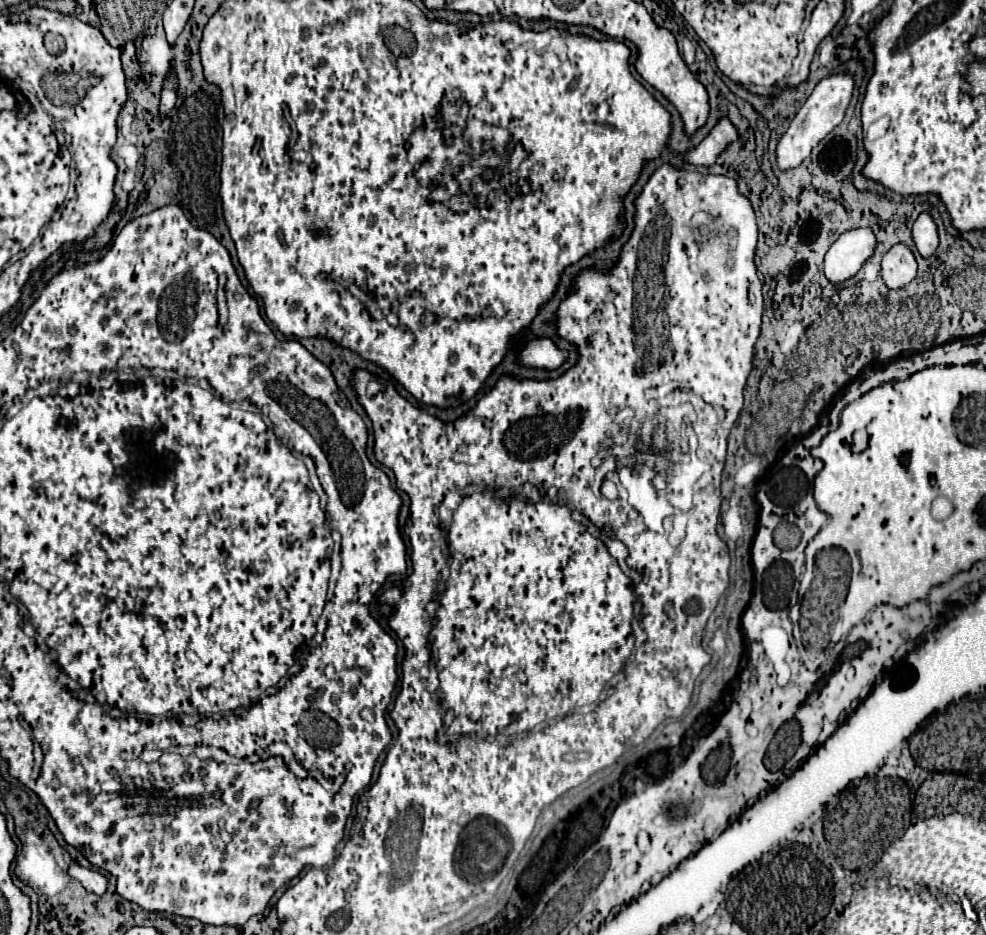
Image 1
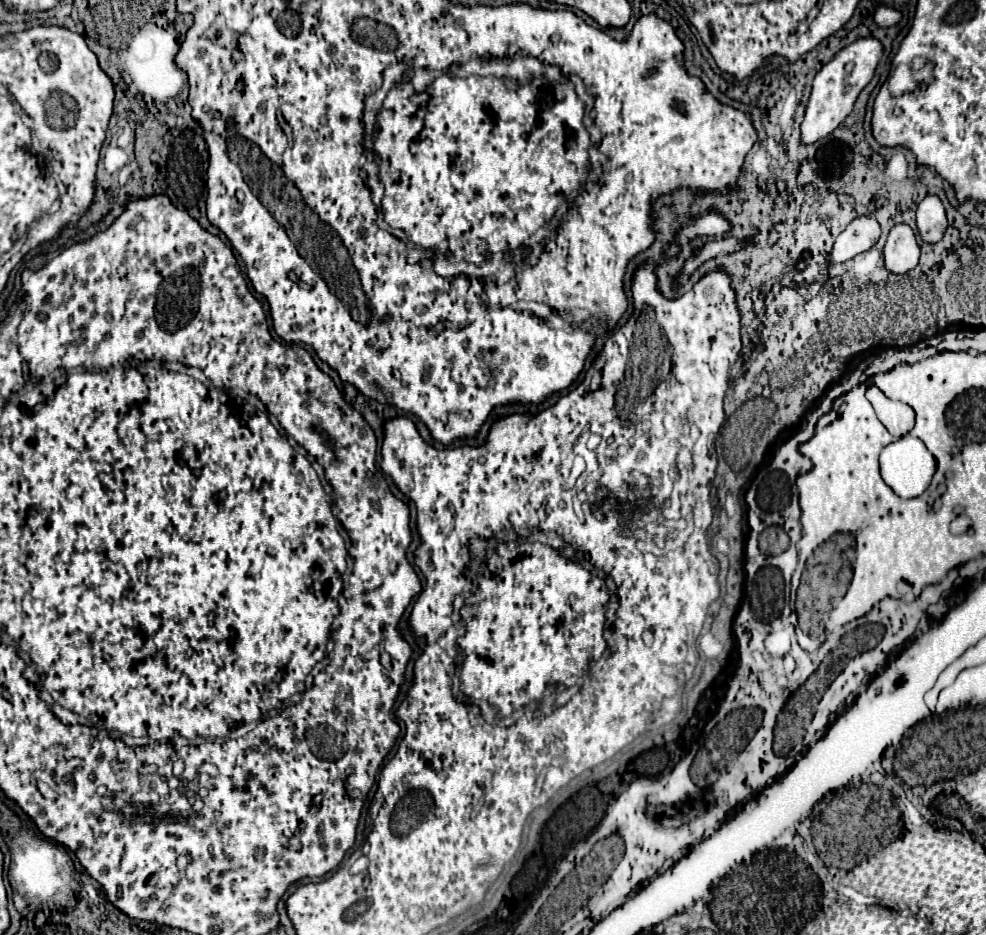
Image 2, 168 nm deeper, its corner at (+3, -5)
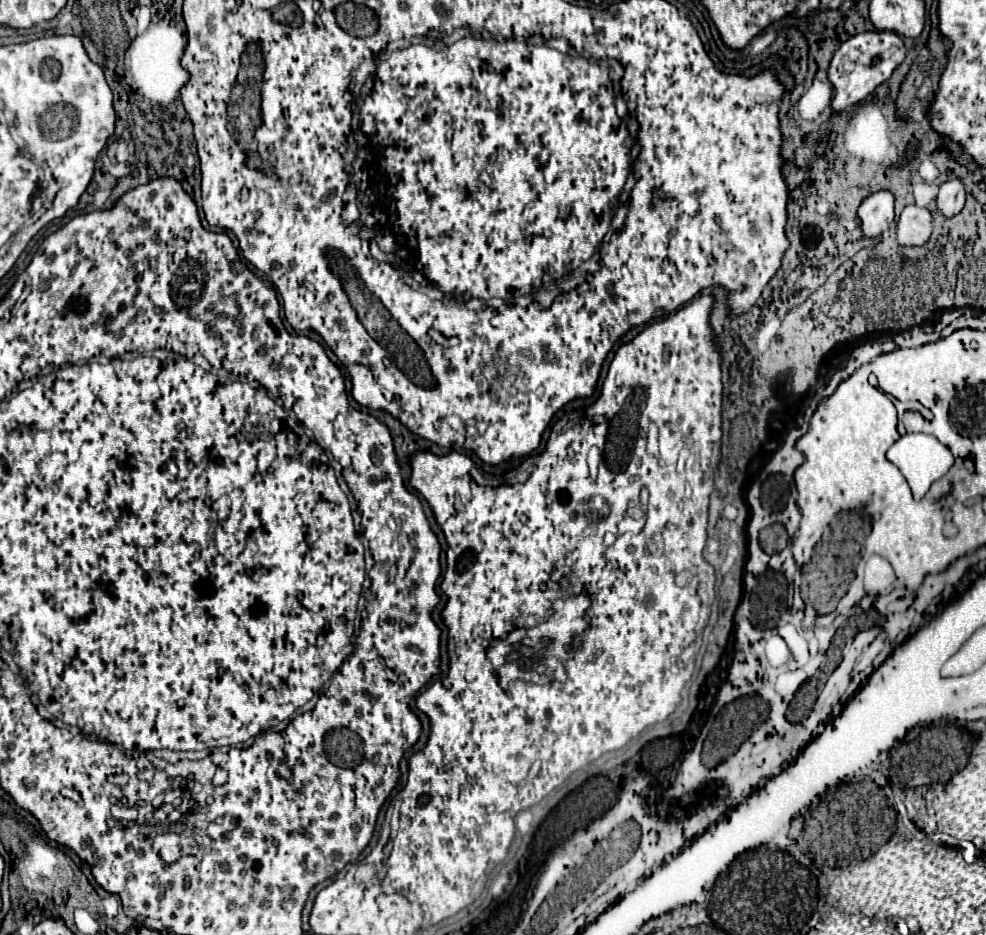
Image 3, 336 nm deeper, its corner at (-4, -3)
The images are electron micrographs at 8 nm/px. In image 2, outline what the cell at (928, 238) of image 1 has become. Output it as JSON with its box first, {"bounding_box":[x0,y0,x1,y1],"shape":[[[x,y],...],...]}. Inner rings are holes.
{"bounding_box":[916,196,948,244],"shape":[[[926,196],[918,204],[916,222],[918,222],[918,232],[924,242],[928,244],[938,242],[948,228],[948,218],[946,218],[942,200],[938,196]]]}

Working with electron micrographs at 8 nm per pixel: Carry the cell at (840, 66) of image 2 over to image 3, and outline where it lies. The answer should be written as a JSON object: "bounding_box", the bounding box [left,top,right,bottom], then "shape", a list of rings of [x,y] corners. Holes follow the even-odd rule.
{"bounding_box":[827,30,905,114],"shape":[[[873,30],[851,36],[847,42],[843,42],[841,48],[833,54],[833,60],[827,70],[827,78],[833,84],[833,114],[841,114],[849,106],[855,106],[859,100],[869,96],[881,82],[885,82],[891,76],[891,72],[903,62],[903,58],[905,46],[895,32]]]}

